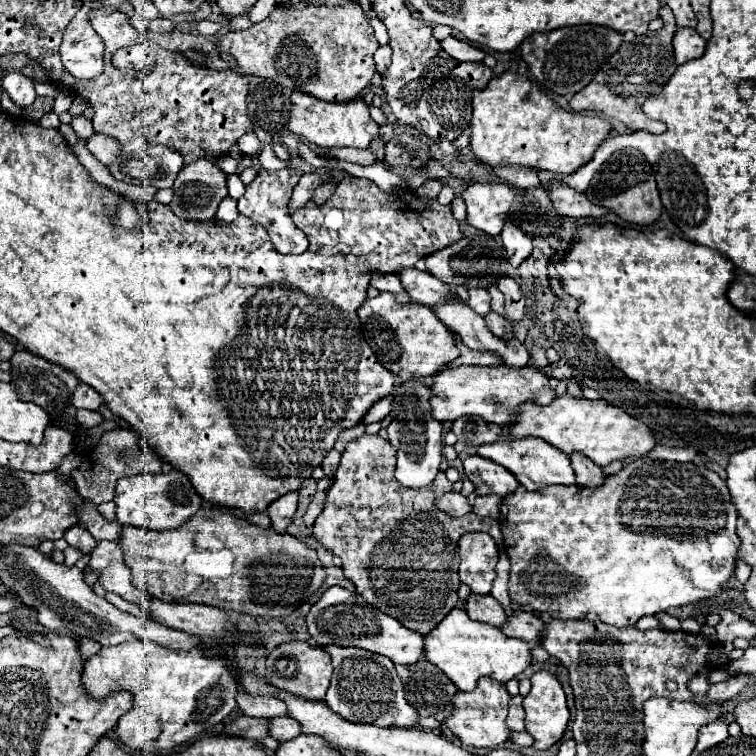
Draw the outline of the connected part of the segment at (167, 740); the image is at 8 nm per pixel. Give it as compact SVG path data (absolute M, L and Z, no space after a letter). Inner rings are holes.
M143 639L103 647L89 657L83 683L87 693L97 695L97 699L117 687L133 693L133 707L119 719L117 735L125 745L147 753L167 751L199 737L237 709L235 697L239 693L237 679L225 667L225 659L213 659L201 647L193 647L193 651L169 651L159 643Z

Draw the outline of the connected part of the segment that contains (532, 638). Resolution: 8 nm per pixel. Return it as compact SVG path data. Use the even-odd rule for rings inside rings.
M515 611L513 617L509 617L509 621L505 623L505 627L501 629L507 637L515 637L515 639L523 639L525 643L529 643L531 649L541 645L541 633L543 633L545 623L541 621L541 617L537 617L535 613L529 611Z

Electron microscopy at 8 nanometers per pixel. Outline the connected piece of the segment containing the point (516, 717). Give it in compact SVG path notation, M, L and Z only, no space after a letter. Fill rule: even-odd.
M515 695L511 697L511 703L509 703L509 715L507 715L507 727L511 731L525 731L525 711L523 711L523 697L521 695Z

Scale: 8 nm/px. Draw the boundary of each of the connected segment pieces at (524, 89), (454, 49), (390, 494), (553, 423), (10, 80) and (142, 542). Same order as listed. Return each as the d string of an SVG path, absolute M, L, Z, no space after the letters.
M503 73L487 83L483 91L473 93L473 117L471 117L471 149L477 161L489 167L505 167L505 165L521 165L521 167L537 167L559 175L571 175L585 163L593 159L593 153L601 145L601 141L609 135L609 121L601 117L589 117L565 111L557 107L533 81L519 73Z
M447 37L445 41L441 41L441 47L457 61L483 61L485 51L479 47L473 47L467 41L455 39L455 37Z
M365 433L365 435L361 435L361 437L353 439L353 441L349 441L347 447L345 447L345 451L343 451L343 455L341 455L341 463L339 463L335 475L333 475L335 481L333 481L333 485L331 485L329 491L327 491L325 507L323 507L323 511L319 513L319 517L315 519L313 535L315 535L315 539L317 539L319 543L323 543L323 547L327 547L333 555L337 555L337 557L341 559L345 577L347 577L349 581L355 583L357 591L365 597L367 603L371 603L373 607L381 609L383 613L395 617L395 619L397 619L399 623L403 623L407 629L425 635L425 633L429 633L429 631L431 631L431 629L433 629L433 627L435 627L435 625L437 625L437 623L439 623L439 621L457 605L457 589L459 589L459 585L461 585L461 583L459 583L457 541L461 539L461 535L473 531L473 527L469 527L469 519L477 519L477 517L473 515L473 517L459 517L459 519L457 519L457 517L449 517L449 515L445 515L441 509L437 509L435 501L437 501L441 495L445 495L447 491L453 489L453 483L445 477L445 471L439 471L437 477L433 479L433 483L429 483L427 487L421 487L421 489L407 489L407 487L399 485L394 476L396 461L397 453L395 448L391 447L391 443L389 443L387 439L383 439L383 437L379 437L379 435L367 435L367 433Z
M571 395L557 397L549 405L525 403L521 411L517 411L517 421L513 423L511 437L541 437L547 443L561 449L565 455L579 451L587 455L597 465L605 467L613 461L625 461L629 457L643 457L651 449L655 449L657 441L653 439L653 431L637 417L625 413L623 409L597 399L577 399Z
M11 71L11 73L7 73L1 83L3 83L5 91L11 95L11 99L13 99L17 105L29 107L29 105L35 101L35 97L37 97L37 93L35 93L37 81L31 79L31 77L27 77L27 75L23 75L21 71Z
M199 509L185 525L179 529L143 529L143 527L123 527L121 547L125 553L125 563L133 571L133 583L147 595L163 601L185 601L185 603L205 603L227 611L249 613L259 617L287 617L299 609L317 589L323 585L327 569L321 565L315 549L307 547L303 541L289 533L277 533L275 529L261 529L249 525L243 519L235 519L219 509Z

